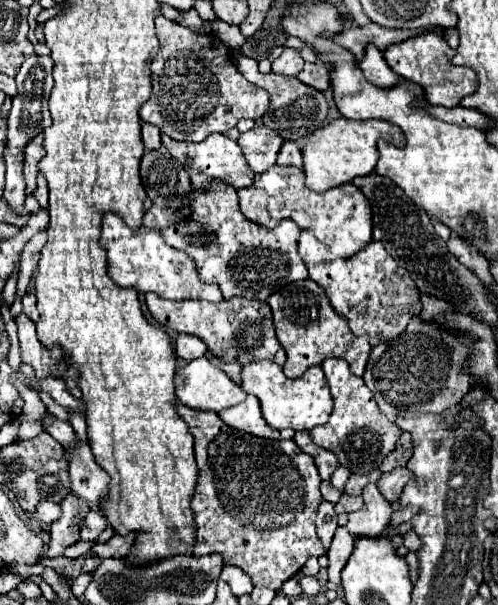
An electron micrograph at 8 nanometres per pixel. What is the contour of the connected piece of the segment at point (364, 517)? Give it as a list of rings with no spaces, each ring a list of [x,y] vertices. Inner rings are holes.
[[[374,483],[366,485],[362,491],[364,507],[356,513],[350,513],[348,531],[356,537],[380,537],[390,521],[390,503],[380,497],[380,491]]]

